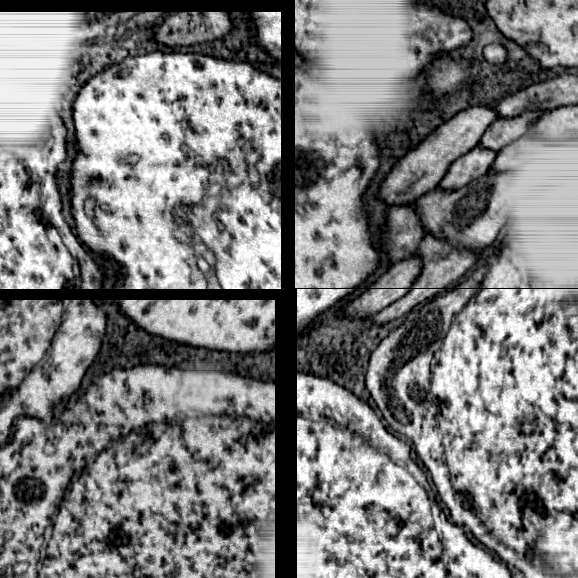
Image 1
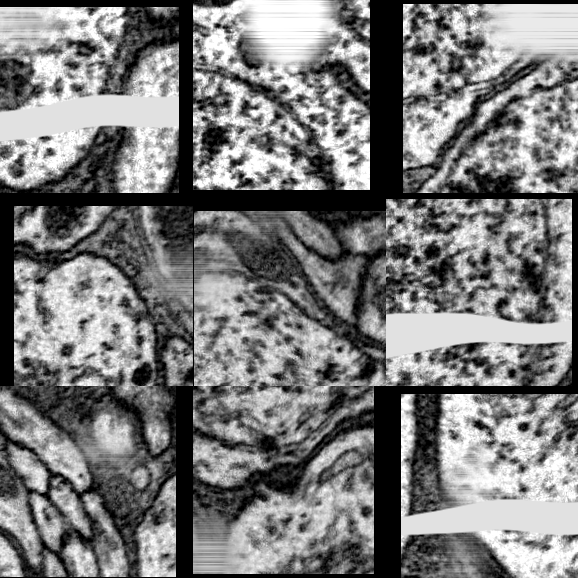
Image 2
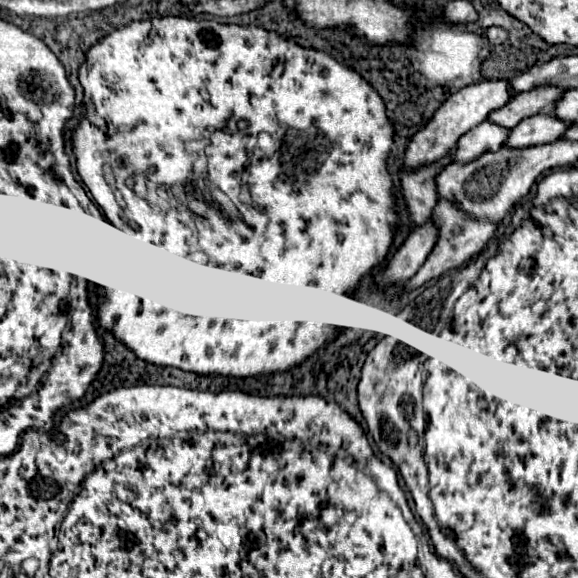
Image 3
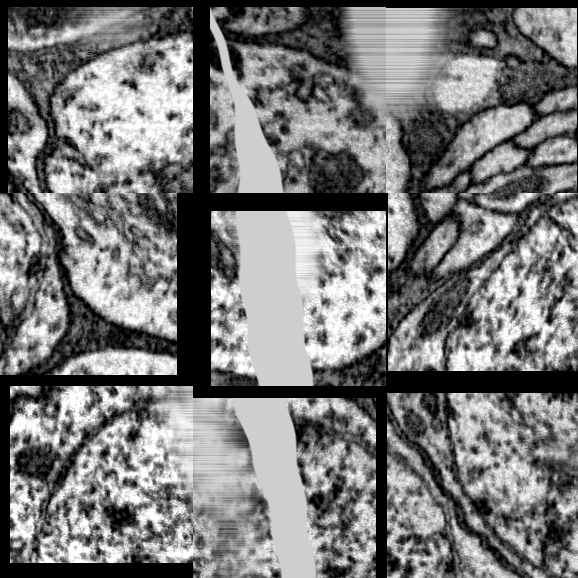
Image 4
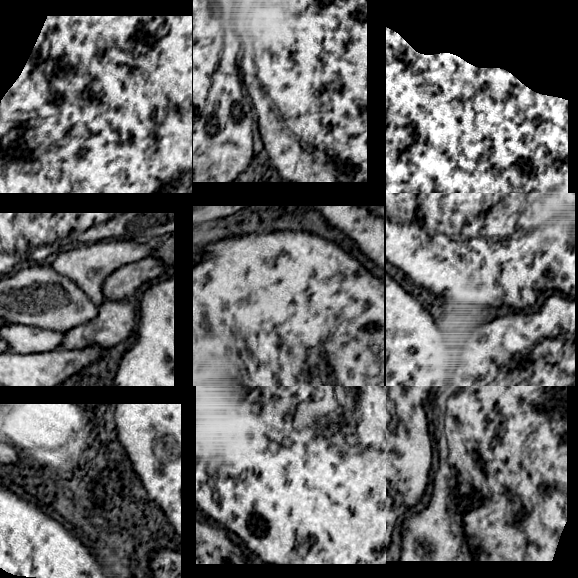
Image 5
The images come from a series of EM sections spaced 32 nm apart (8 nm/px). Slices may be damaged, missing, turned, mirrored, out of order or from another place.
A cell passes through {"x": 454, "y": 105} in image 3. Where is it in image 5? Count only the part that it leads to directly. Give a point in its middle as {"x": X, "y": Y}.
{"x": 33, "y": 373}

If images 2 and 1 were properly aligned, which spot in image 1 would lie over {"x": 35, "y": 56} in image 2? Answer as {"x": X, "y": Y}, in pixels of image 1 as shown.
{"x": 265, "y": 151}

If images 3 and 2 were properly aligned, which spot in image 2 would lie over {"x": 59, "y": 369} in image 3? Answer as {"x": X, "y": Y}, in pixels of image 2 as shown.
{"x": 203, "y": 442}

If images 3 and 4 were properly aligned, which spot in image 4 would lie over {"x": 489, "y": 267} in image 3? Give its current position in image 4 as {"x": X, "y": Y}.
{"x": 501, "y": 265}

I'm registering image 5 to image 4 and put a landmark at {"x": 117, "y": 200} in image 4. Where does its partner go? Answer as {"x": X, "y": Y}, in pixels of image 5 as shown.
{"x": 372, "y": 408}

